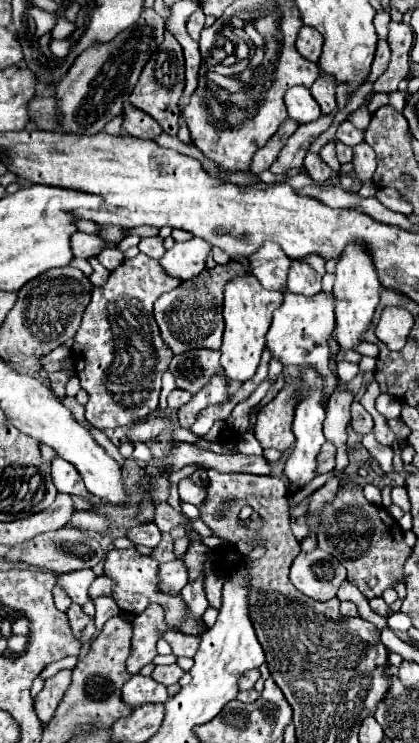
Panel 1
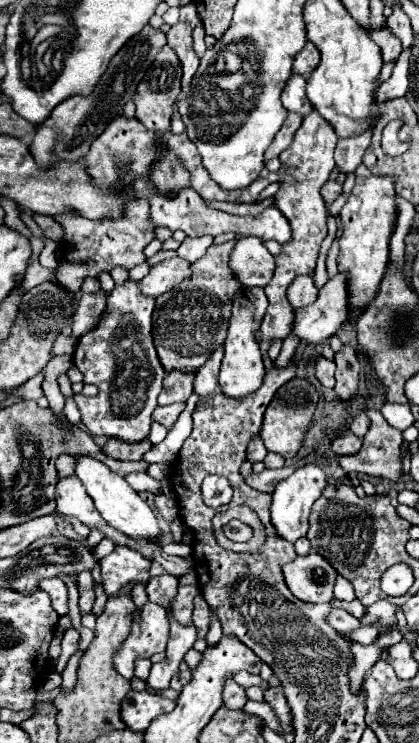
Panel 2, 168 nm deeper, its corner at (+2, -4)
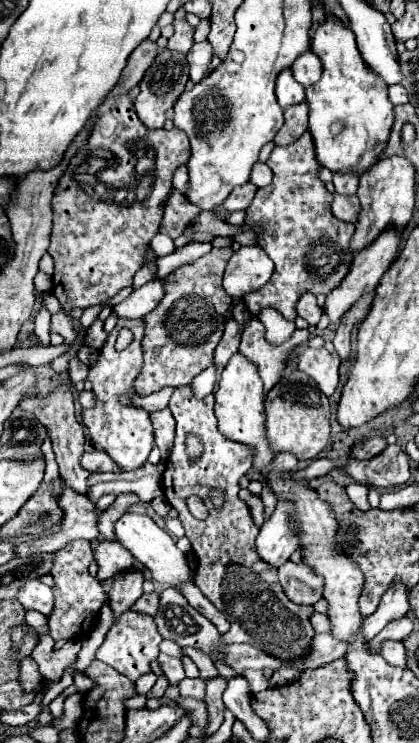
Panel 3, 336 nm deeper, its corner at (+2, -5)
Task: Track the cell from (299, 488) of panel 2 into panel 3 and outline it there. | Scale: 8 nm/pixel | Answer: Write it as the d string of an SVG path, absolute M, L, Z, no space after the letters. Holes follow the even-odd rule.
M276 505L274 515L262 525L256 539L256 553L260 559L272 567L284 565L296 551L296 541L288 537L288 521L284 521L284 509Z

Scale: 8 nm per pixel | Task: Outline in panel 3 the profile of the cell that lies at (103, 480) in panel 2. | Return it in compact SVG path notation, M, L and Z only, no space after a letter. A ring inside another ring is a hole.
M126 513L116 521L114 529L116 529L116 539L136 557L138 563L142 563L142 567L146 567L150 571L154 581L166 583L180 591L180 587L192 579L186 555L176 547L174 539L166 531L162 531L150 517Z

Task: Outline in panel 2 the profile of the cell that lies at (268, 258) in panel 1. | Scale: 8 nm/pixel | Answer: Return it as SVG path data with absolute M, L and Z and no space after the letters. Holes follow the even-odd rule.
M240 238L230 254L230 268L242 286L266 286L274 274L274 256L262 240Z

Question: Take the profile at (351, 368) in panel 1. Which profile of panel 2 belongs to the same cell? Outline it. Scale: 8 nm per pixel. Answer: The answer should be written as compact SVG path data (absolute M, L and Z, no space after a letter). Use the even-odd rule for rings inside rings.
M324 356L316 360L316 378L322 382L324 388L334 386L334 372L336 372L336 364L332 360L326 360Z

